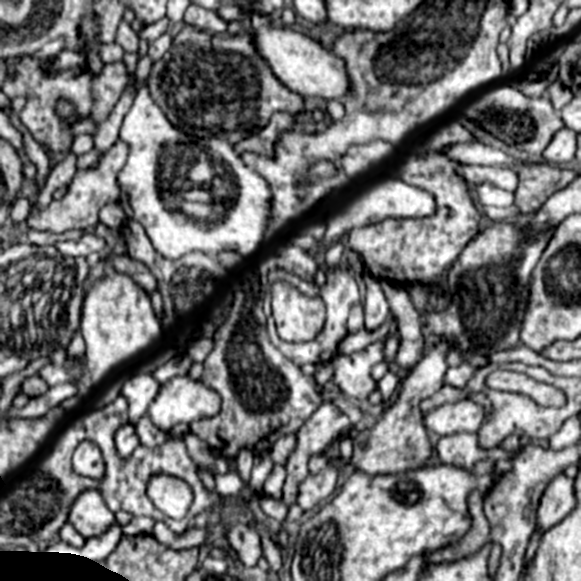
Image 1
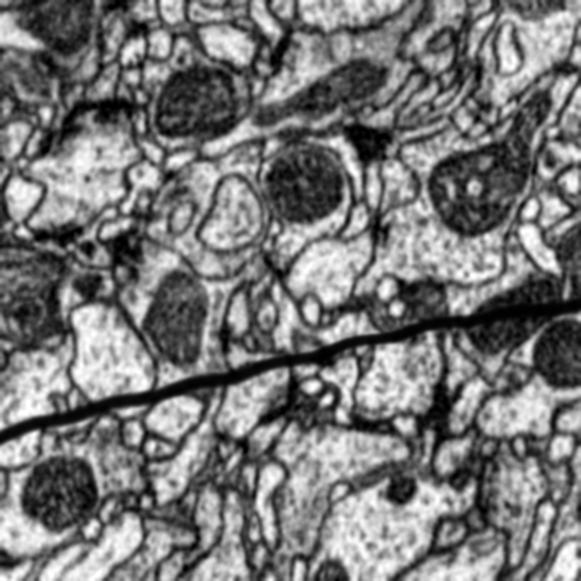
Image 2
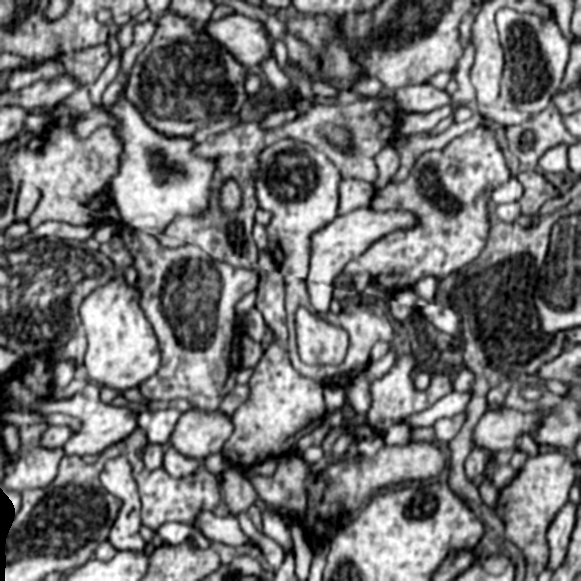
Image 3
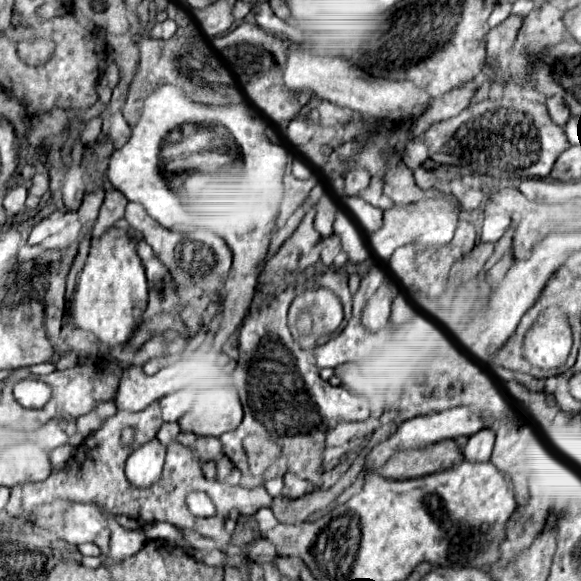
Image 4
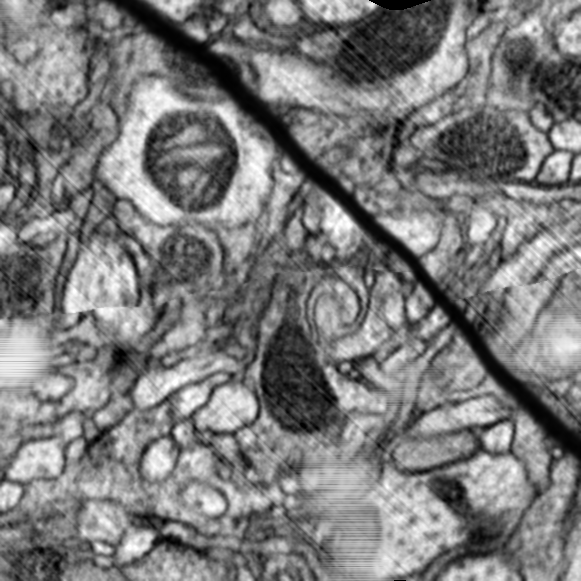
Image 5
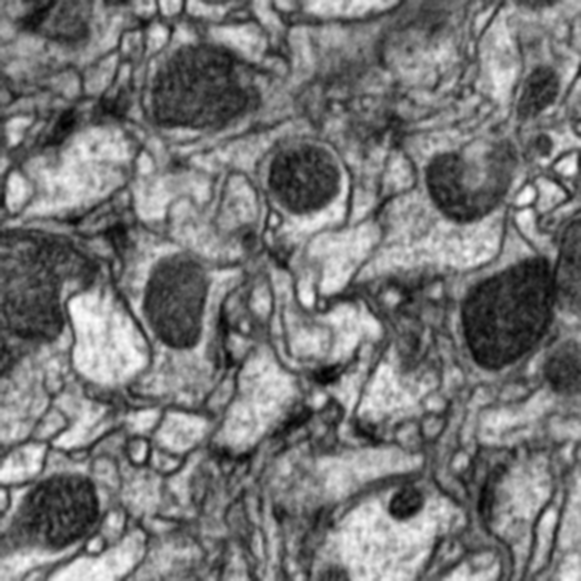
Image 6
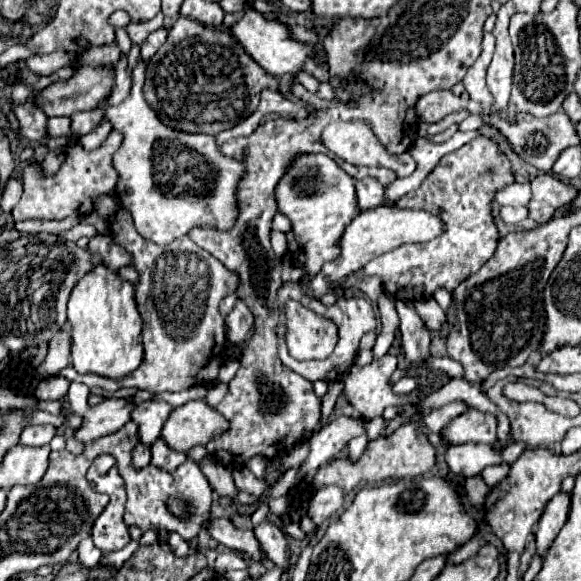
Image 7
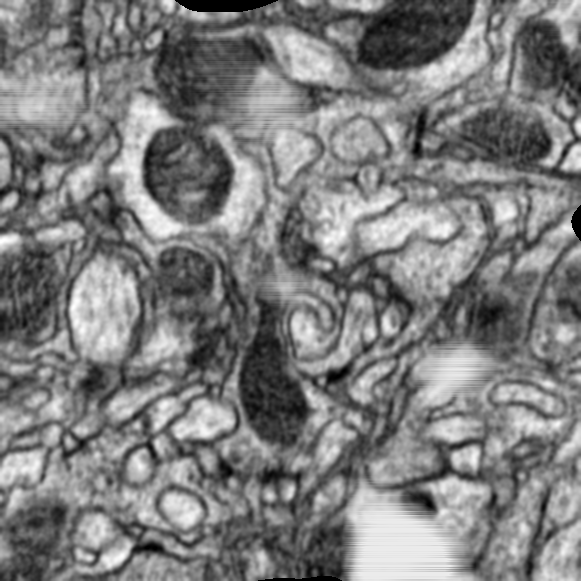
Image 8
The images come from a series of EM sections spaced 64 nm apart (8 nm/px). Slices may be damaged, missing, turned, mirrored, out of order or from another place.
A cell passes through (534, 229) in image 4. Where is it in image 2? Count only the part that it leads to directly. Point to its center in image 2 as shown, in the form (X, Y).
(552, 208)

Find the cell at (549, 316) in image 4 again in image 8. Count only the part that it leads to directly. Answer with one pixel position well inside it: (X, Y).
(562, 333)

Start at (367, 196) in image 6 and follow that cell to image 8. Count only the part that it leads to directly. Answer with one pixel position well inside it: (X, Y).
(368, 178)

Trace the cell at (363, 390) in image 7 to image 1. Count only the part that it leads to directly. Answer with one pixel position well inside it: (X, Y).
(352, 376)

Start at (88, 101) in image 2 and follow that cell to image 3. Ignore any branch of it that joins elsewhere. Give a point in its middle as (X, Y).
(86, 66)

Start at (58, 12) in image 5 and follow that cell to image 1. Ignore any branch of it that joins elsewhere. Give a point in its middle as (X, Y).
(52, 49)

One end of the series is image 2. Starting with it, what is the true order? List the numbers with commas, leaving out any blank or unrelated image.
2, 6, 3, 7, 1, 8, 5, 4

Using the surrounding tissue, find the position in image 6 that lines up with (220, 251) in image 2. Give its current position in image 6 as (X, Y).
(218, 242)

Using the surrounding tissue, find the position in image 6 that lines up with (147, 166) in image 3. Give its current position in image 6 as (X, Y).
(160, 171)

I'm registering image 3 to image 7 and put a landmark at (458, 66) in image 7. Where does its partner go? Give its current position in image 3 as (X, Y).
(445, 61)

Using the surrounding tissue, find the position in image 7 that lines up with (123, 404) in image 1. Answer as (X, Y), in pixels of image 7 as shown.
(140, 425)

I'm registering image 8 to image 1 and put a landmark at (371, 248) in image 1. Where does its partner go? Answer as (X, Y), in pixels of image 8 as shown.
(391, 273)

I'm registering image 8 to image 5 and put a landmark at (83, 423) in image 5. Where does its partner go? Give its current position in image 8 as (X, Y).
(61, 434)

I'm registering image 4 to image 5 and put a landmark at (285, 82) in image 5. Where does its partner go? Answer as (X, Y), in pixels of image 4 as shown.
(304, 73)

